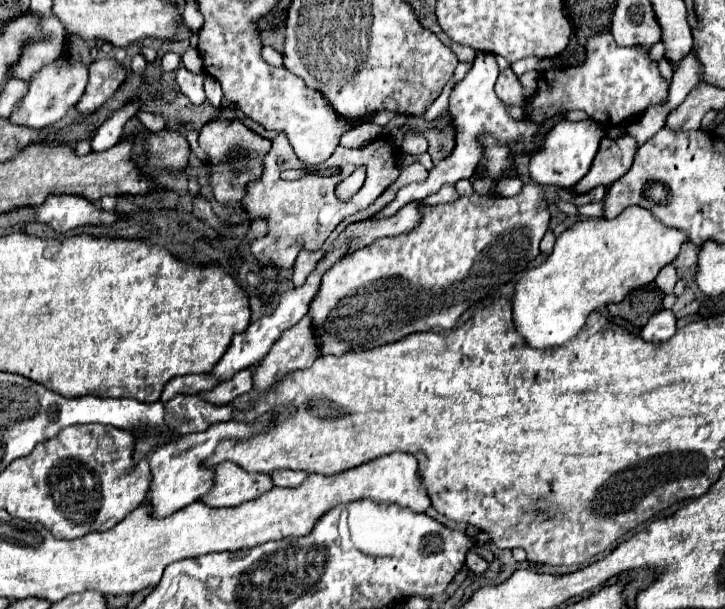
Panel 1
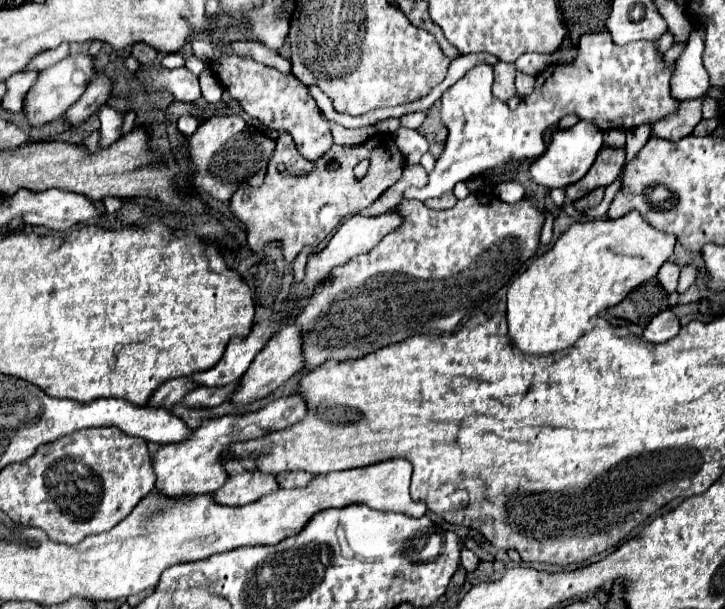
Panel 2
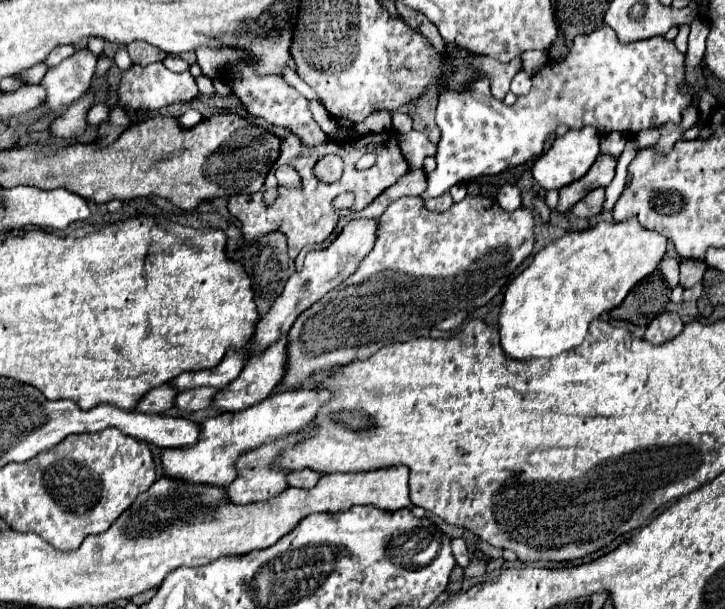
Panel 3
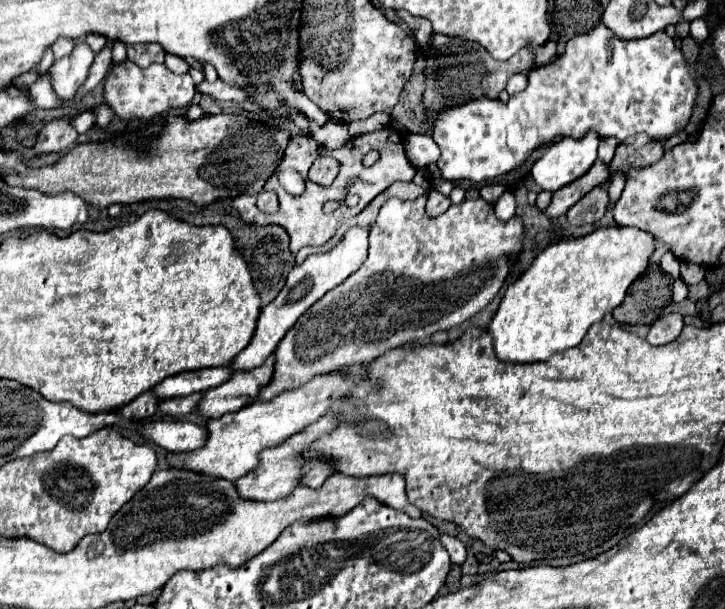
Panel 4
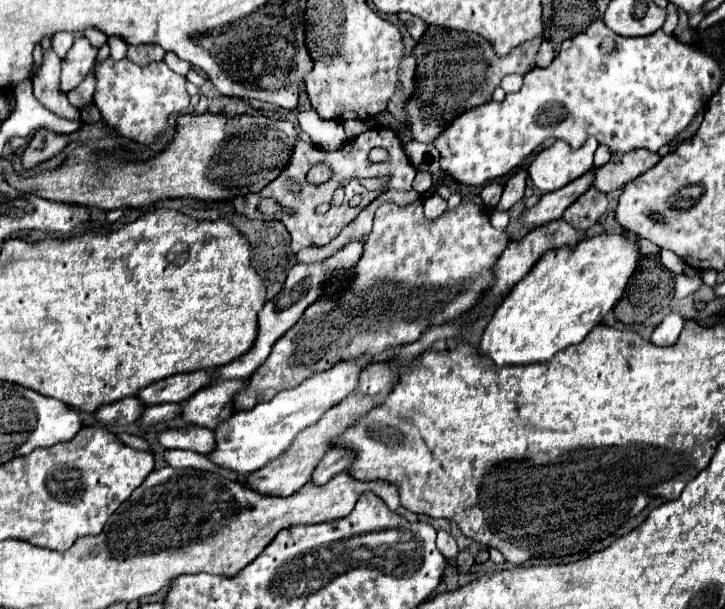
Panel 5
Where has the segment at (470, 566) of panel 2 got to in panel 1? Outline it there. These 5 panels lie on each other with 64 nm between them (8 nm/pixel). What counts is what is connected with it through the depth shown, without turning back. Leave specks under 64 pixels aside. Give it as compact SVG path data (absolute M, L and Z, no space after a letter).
M470 552L468 554L468 558L466 558L466 566L468 566L468 570L472 570L474 574L482 574L482 572L486 572L488 570L488 562L480 556L480 554L476 554L476 552Z

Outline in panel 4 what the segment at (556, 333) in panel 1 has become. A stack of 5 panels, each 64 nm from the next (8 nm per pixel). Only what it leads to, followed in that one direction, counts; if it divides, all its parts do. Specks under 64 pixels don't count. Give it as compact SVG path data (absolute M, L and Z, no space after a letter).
M600 226L588 236L562 238L544 248L530 268L518 276L500 302L488 332L494 336L494 350L504 362L540 362L552 354L574 348L582 342L586 330L622 304L628 286L648 270L650 256L656 250L656 238L650 232L632 226Z

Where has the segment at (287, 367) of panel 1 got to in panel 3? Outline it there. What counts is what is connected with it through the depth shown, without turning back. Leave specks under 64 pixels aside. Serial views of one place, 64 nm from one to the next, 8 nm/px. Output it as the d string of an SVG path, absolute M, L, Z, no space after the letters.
M282 336L280 340L276 340L276 344L272 344L272 348L268 348L268 352L260 352L260 356L256 356L256 360L248 360L242 374L214 396L214 406L228 410L228 412L240 412L240 410L268 398L274 392L274 388L280 384L280 380L284 378L284 372L286 372L286 356L288 356L286 340L288 338Z

